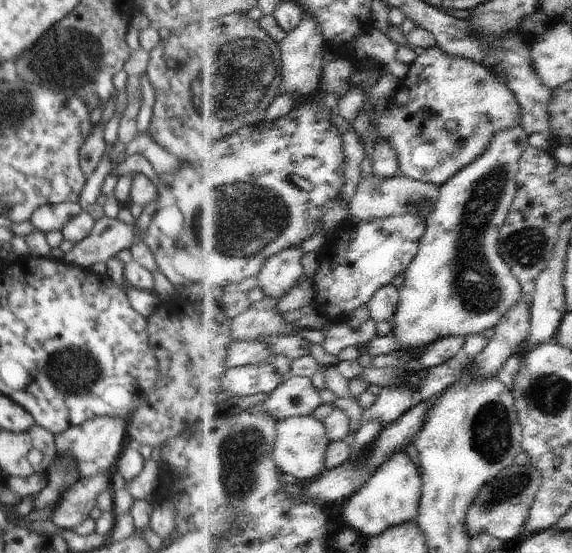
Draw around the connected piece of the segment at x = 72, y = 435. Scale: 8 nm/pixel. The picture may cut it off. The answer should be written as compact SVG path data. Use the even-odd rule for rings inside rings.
M101 416L84 421L80 426L70 427L66 432L55 435L58 454L69 454L77 462L80 478L97 474L110 475L117 459L127 445L128 420L115 416Z

